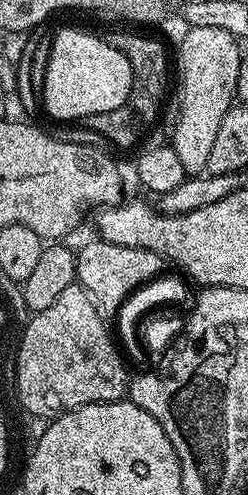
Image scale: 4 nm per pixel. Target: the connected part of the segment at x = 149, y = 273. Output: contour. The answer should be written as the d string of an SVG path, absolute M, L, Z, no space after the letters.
M94 239L82 250L78 250L75 272L78 284L86 289L100 310L118 311L127 298L146 283L153 281L164 272L165 259L160 253L154 253L141 247L125 247L117 243L109 243L102 239Z

